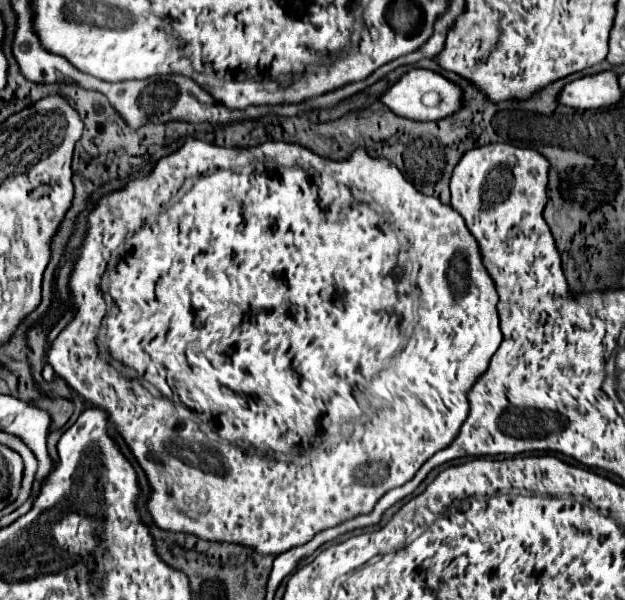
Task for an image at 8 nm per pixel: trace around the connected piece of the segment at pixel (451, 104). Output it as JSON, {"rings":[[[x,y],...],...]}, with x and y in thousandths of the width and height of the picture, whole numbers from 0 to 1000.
{"rings":[[[654,117],[645,123],[626,147],[619,147],[606,167],[635,193],[648,193],[658,200],[706,200],[731,180],[738,180],[738,147],[725,137],[712,133],[706,123],[690,117]]]}

